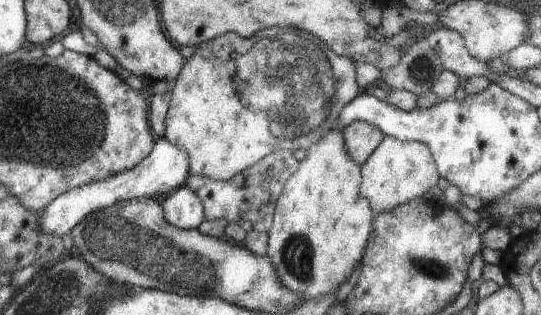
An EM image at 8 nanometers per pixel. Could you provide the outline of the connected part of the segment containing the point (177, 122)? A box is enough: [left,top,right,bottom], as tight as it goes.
[161,27,359,181]

